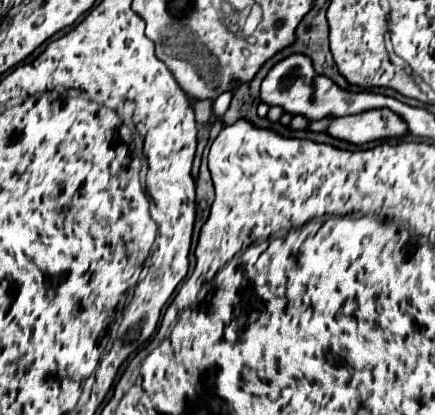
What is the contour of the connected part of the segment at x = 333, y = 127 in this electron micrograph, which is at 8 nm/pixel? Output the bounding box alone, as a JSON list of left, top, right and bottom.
[328,108,408,144]

